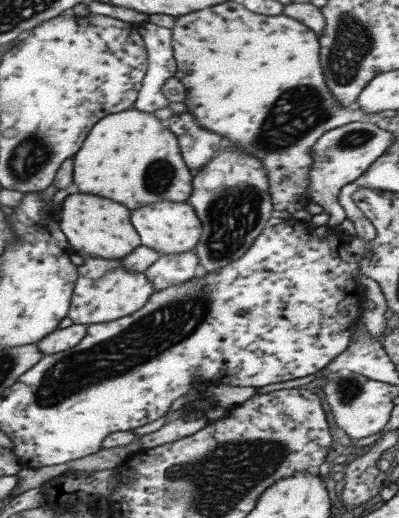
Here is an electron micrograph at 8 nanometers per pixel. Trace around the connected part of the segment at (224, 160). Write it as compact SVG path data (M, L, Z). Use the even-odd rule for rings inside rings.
M236 148L222 150L192 178L192 194L188 204L202 222L202 238L194 248L194 256L206 274L240 260L256 236L268 226L270 212L274 210L268 188L266 170L260 160Z

